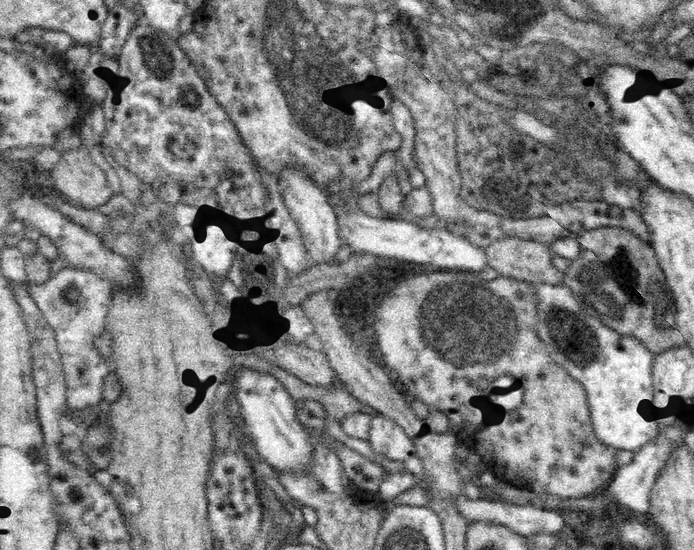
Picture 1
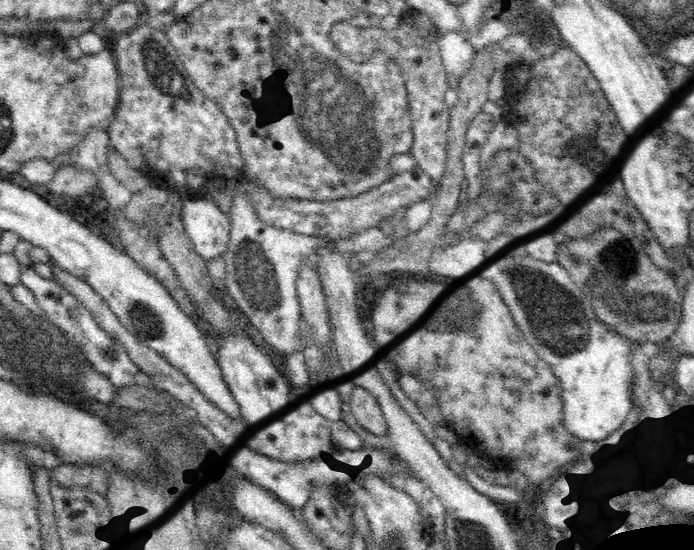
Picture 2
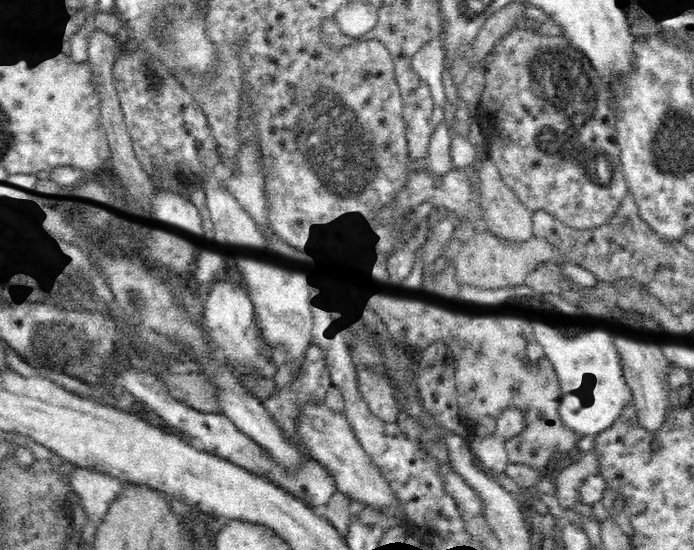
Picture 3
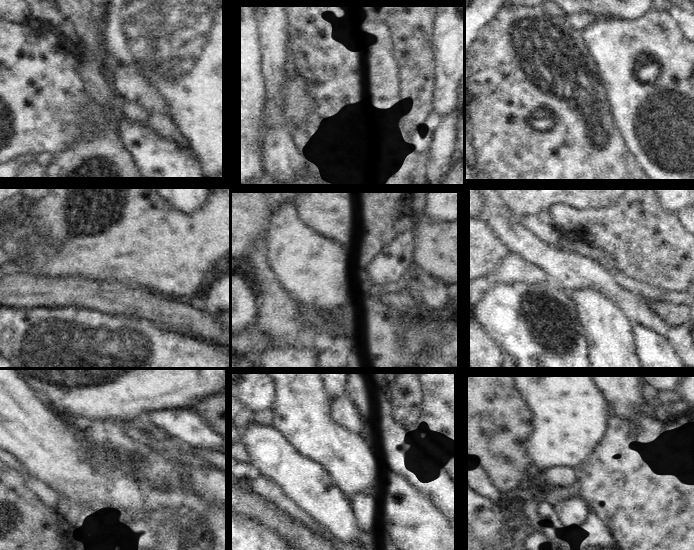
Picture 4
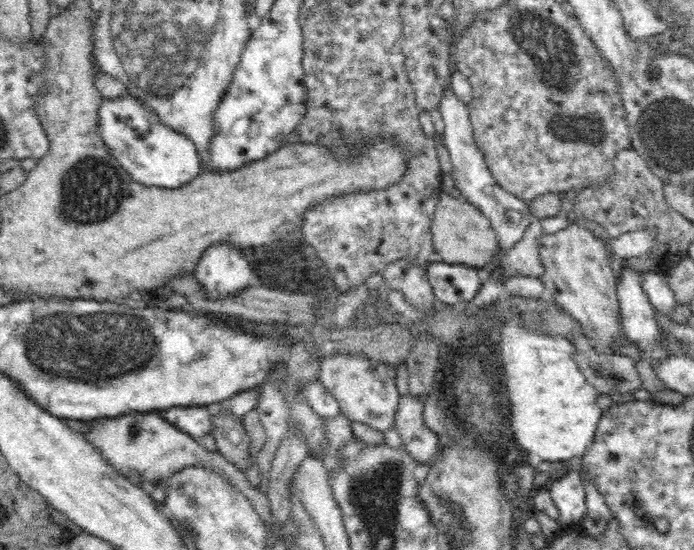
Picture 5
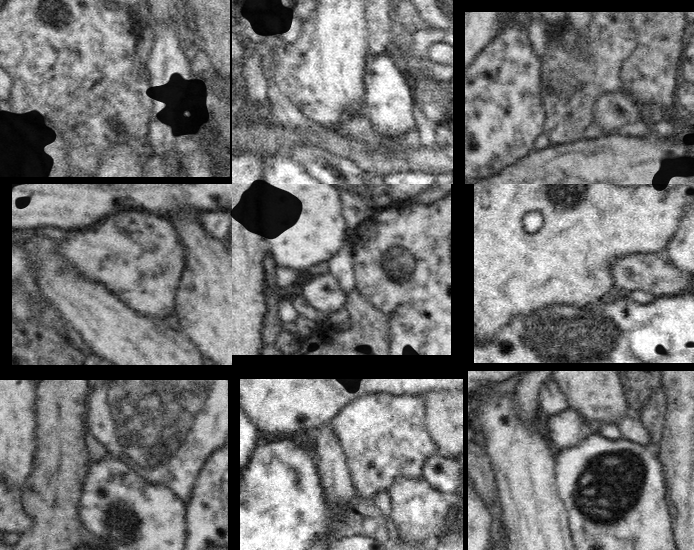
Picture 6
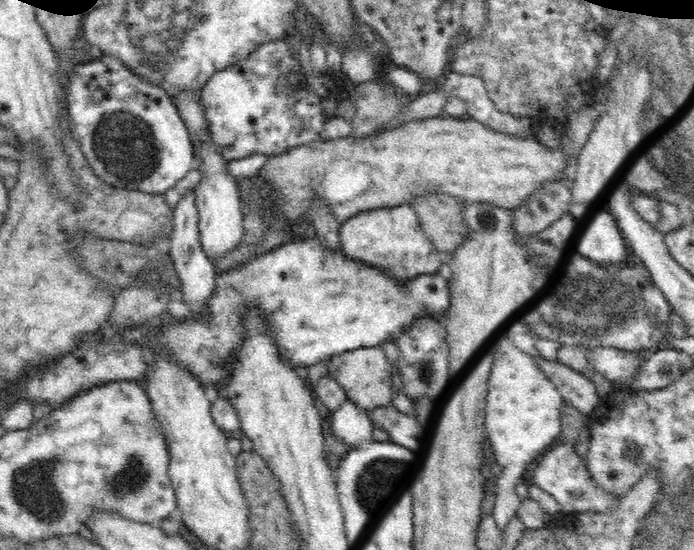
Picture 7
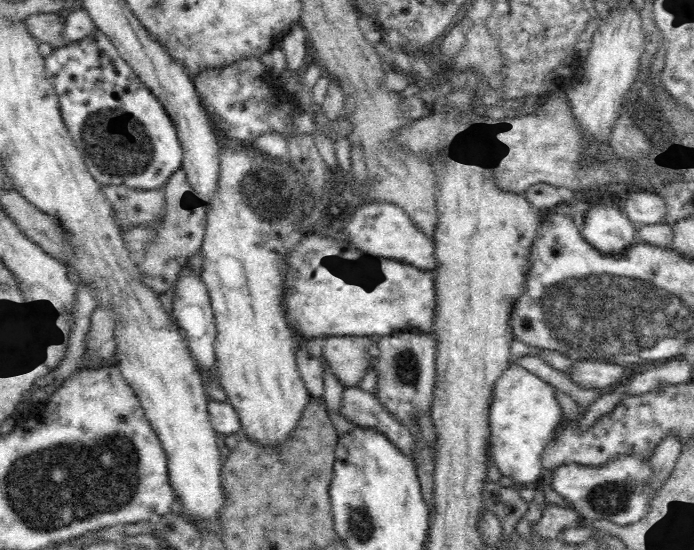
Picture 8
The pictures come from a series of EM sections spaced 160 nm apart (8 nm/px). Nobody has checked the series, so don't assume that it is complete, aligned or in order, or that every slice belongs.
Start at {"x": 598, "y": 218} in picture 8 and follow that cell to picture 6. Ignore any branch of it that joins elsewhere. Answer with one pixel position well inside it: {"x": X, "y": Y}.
{"x": 389, "y": 95}

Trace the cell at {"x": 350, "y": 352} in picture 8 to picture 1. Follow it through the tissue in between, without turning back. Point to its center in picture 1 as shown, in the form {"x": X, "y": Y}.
{"x": 389, "y": 439}

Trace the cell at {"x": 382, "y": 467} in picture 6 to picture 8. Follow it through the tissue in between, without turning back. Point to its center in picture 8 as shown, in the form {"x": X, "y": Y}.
{"x": 382, "y": 230}

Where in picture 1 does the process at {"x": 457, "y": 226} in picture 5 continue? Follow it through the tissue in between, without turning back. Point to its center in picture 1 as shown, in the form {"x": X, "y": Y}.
{"x": 529, "y": 260}

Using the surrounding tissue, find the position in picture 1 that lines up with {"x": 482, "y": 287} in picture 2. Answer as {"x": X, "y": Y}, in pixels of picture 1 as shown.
{"x": 497, "y": 303}

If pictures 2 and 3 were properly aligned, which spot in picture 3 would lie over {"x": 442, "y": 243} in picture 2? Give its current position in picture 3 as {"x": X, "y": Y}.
{"x": 429, "y": 251}

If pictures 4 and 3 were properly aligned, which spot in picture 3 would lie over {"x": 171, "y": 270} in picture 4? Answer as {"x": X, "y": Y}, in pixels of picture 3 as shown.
{"x": 168, "y": 249}

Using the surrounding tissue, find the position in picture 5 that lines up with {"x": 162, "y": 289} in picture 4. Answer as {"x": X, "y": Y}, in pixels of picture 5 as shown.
{"x": 156, "y": 284}

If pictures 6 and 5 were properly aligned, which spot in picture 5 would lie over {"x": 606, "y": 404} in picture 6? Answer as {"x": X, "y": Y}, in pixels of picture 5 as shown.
{"x": 370, "y": 400}

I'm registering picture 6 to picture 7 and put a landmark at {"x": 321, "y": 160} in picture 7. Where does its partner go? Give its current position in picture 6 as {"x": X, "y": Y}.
{"x": 550, "y": 170}

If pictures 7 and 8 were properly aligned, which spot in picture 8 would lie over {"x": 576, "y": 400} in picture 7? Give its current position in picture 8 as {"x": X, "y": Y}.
{"x": 588, "y": 407}

